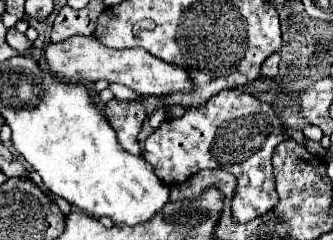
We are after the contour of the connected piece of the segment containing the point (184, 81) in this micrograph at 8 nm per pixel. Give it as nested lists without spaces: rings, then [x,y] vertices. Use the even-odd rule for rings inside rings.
[[[73,36],[59,44],[49,44],[45,50],[45,62],[53,74],[67,82],[97,82],[109,80],[125,84],[143,96],[169,96],[175,92],[193,90],[193,80],[181,66],[163,62],[143,48],[133,50],[111,50],[97,42],[93,36]]]

